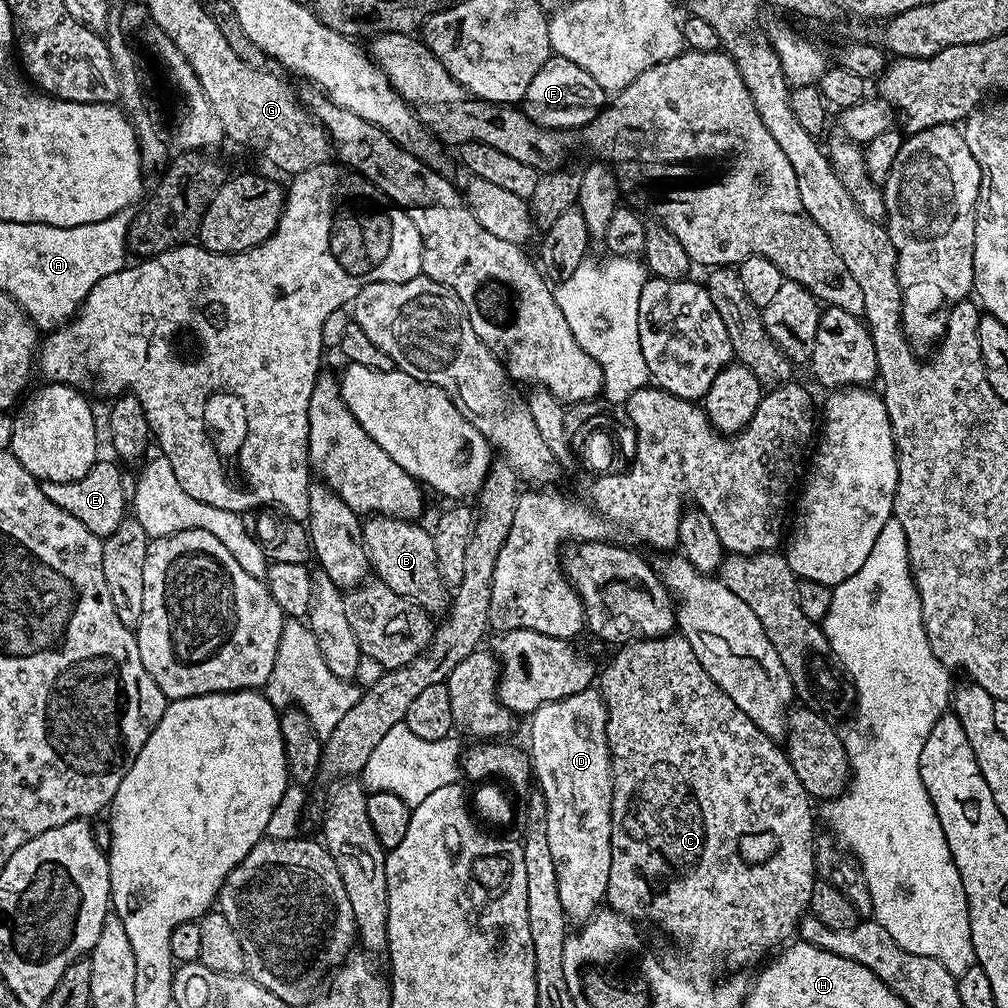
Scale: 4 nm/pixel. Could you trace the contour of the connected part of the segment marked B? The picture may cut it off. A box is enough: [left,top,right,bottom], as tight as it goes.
[362,515,450,614]

